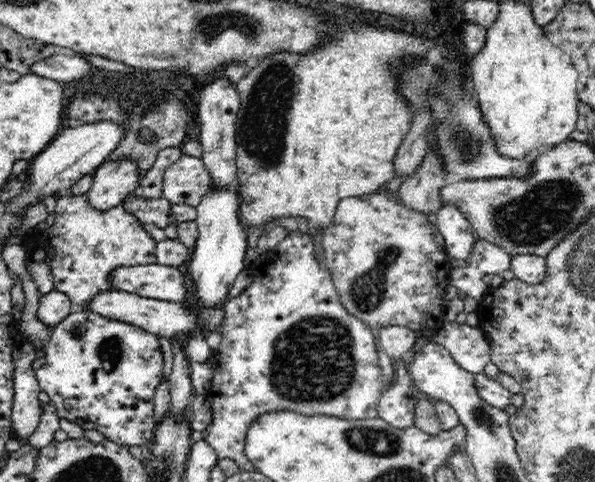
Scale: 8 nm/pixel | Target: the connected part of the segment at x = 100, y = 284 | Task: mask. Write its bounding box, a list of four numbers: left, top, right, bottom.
[25,193,157,310]

